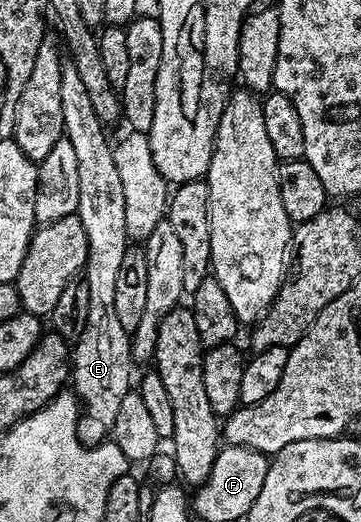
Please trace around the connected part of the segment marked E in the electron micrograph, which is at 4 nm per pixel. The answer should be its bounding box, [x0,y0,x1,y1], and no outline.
[59,63,135,447]

